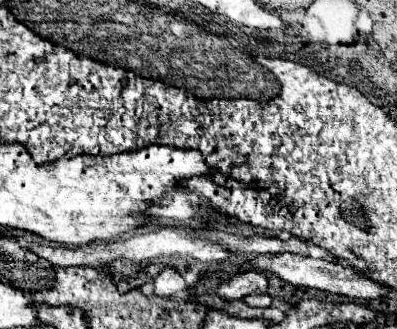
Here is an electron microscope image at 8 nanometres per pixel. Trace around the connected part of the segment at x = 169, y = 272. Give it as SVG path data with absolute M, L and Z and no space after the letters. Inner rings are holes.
M165 267L155 279L155 295L159 295L159 297L177 295L183 289L187 289L185 279L171 267Z

